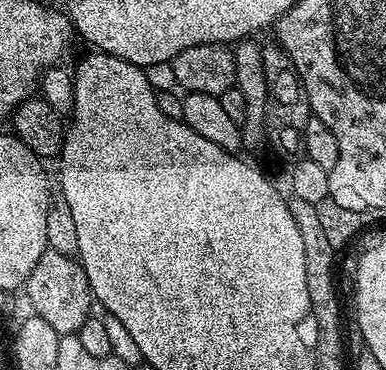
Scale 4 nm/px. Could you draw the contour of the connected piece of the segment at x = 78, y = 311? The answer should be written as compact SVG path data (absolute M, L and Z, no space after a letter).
M47 249L40 261L36 261L36 269L32 269L24 284L26 299L30 302L29 310L48 321L48 325L52 325L59 336L81 332L82 322L90 311L90 303L92 304L90 282L86 280L81 262L71 259L54 249Z

